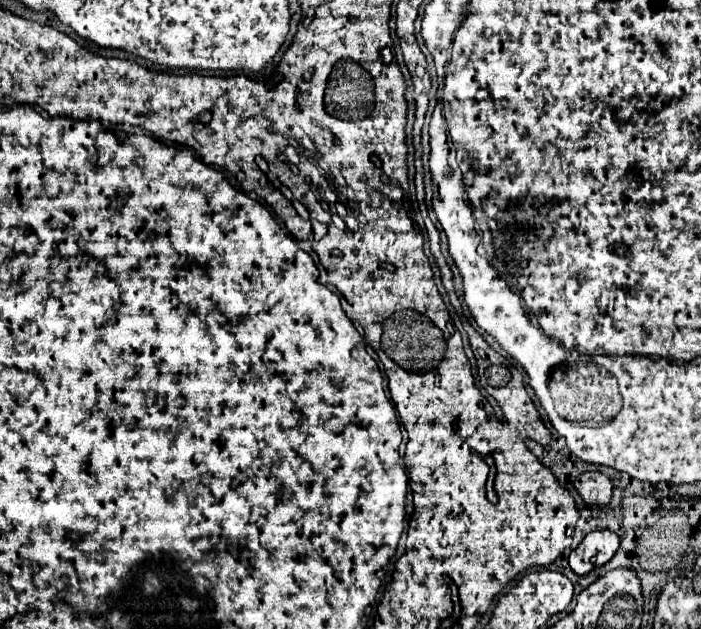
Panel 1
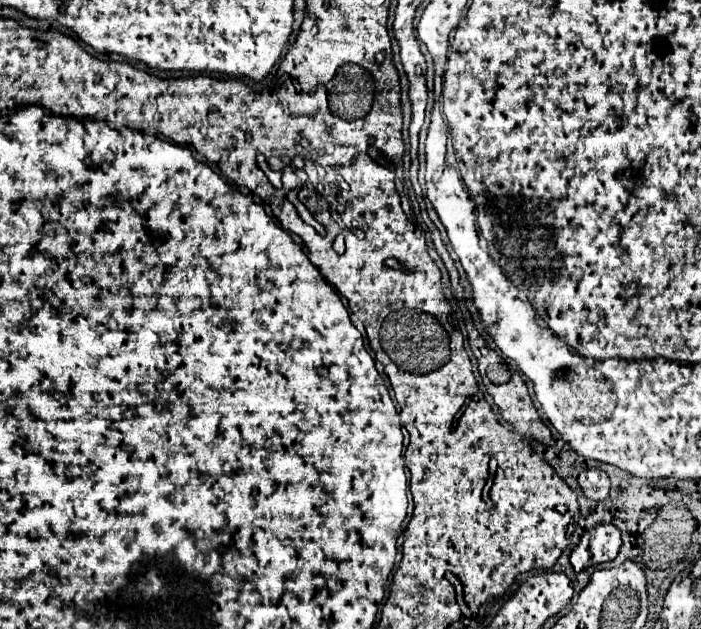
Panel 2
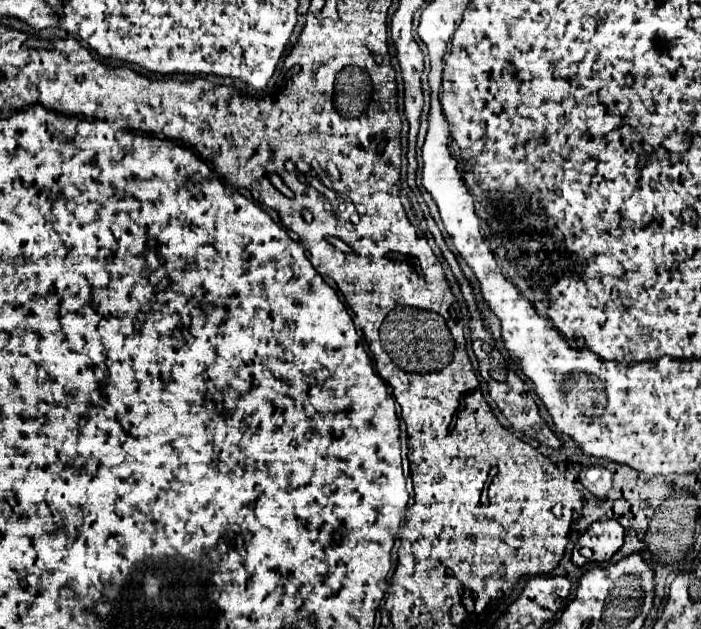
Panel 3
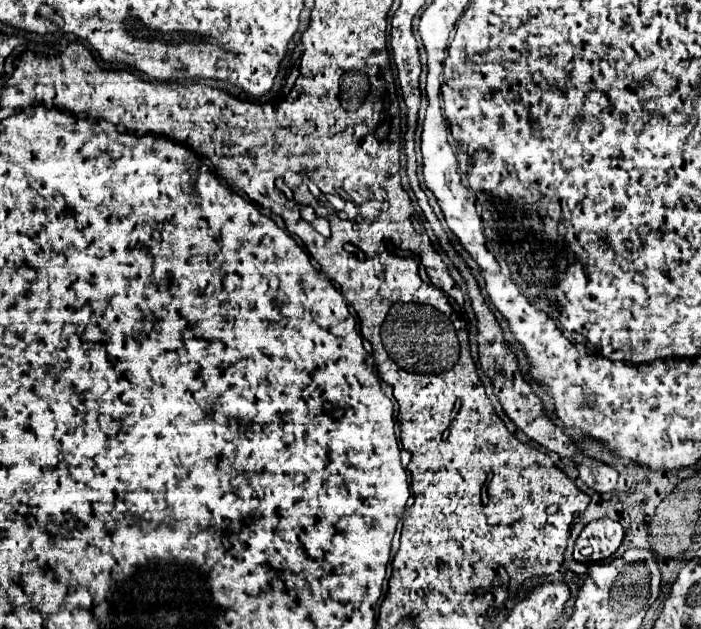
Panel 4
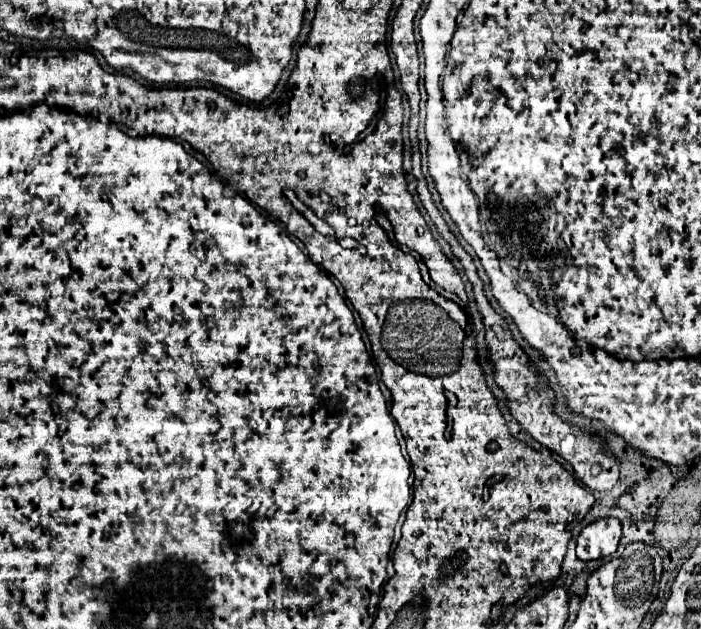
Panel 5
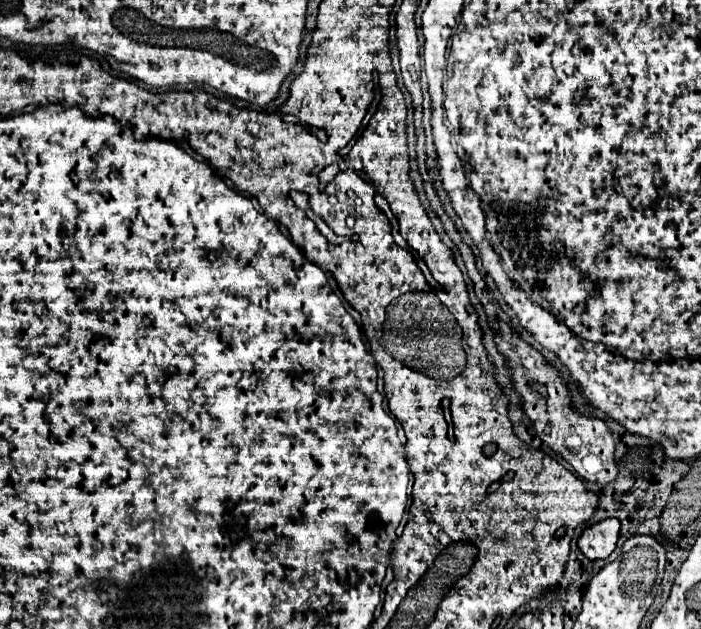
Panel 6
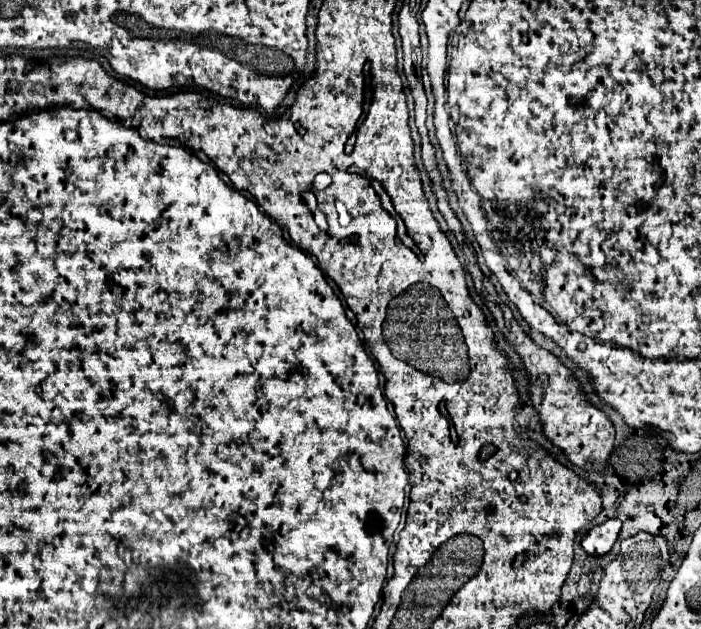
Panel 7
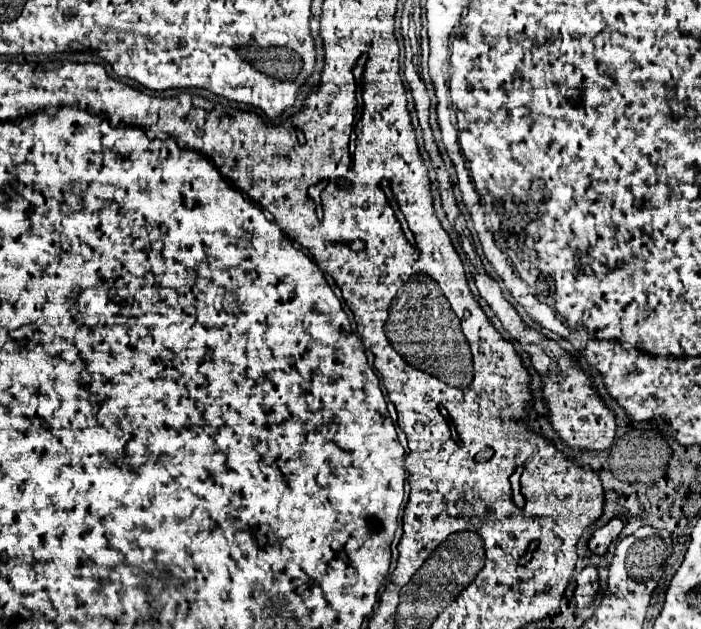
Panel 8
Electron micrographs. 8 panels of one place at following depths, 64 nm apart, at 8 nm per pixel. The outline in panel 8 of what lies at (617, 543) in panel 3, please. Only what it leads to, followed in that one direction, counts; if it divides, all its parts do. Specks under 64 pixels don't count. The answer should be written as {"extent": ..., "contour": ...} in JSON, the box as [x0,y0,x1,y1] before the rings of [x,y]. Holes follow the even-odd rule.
{"extent":[588,518,624,556],"contour":[[[618,518],[618,520],[610,520],[606,526],[594,530],[594,534],[592,534],[590,540],[588,540],[588,550],[590,550],[592,554],[600,554],[600,556],[606,554],[610,542],[616,540],[618,534],[622,532],[622,526],[624,526],[624,524],[622,524],[622,520]]]}

